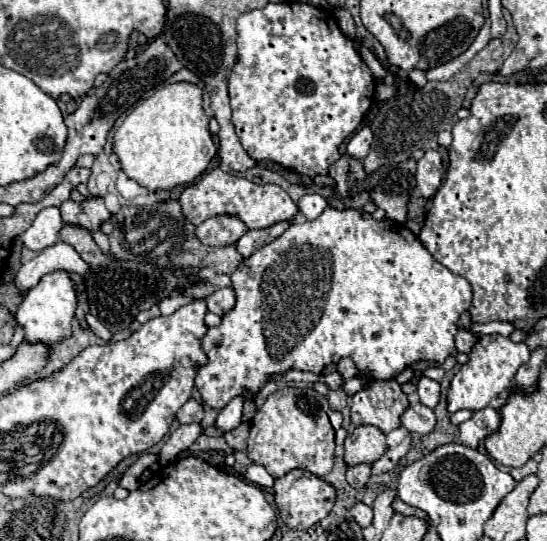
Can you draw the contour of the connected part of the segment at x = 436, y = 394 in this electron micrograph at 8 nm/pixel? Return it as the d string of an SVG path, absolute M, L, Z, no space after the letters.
M420 377L416 381L416 393L420 397L420 403L434 409L438 405L438 401L440 401L440 383L432 381L428 377Z

